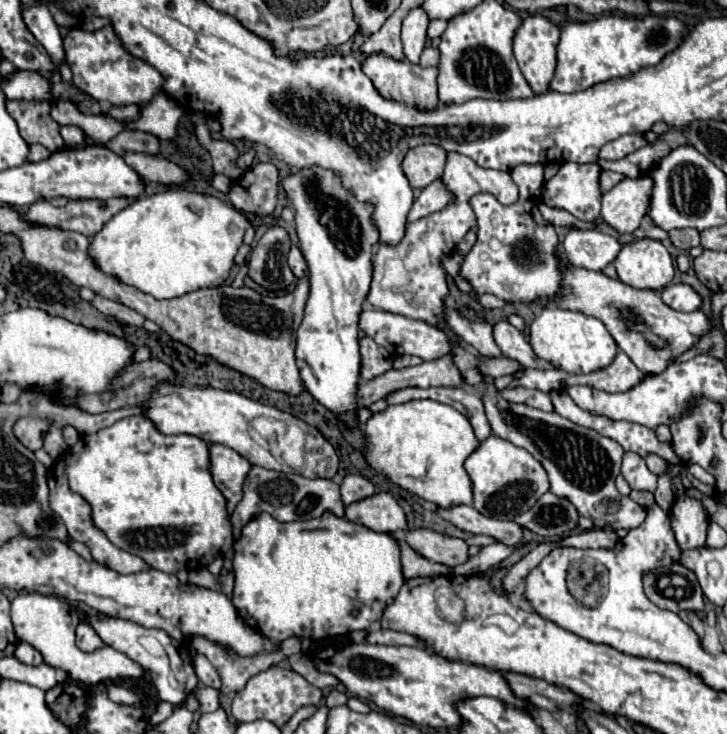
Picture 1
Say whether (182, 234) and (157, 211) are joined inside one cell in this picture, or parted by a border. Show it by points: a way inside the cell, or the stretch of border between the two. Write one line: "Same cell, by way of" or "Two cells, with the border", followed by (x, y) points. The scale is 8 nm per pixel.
Same cell, by way of (160, 233)

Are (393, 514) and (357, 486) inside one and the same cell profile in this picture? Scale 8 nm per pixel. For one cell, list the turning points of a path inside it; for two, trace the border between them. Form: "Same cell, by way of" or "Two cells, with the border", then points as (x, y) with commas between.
Two cells, with the border (345, 505), (351, 504), (352, 502), (357, 502), (358, 500), (362, 500), (362, 498), (367, 498), (368, 496), (373, 496), (379, 490)

